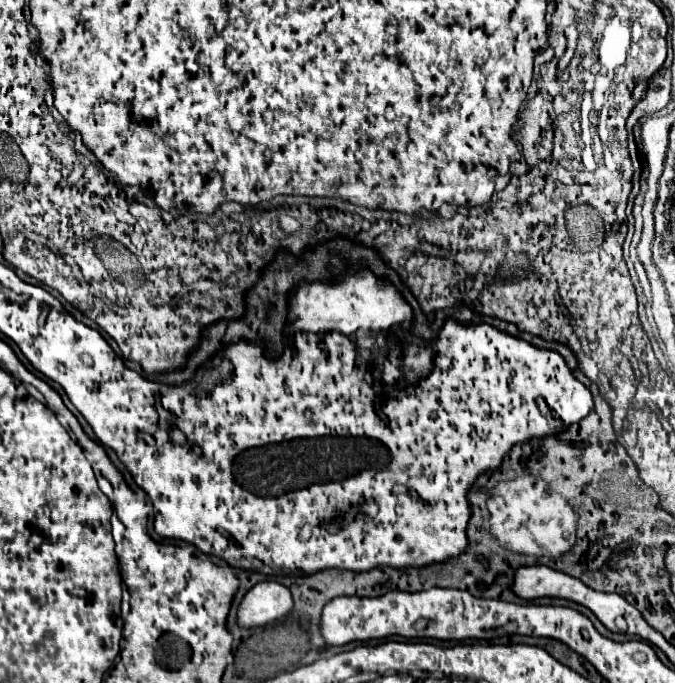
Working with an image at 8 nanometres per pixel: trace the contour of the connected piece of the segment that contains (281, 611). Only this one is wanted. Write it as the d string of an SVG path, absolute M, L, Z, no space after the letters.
M262 581L254 585L238 609L242 627L258 627L284 619L292 611L292 595L278 581Z

